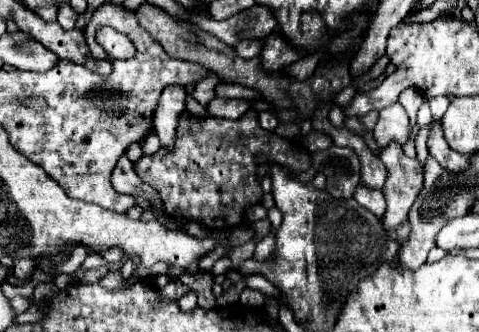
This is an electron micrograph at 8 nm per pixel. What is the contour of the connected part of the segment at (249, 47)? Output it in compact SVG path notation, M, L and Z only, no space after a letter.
M240 41L234 49L242 59L252 59L252 57L258 57L262 49L262 41Z

